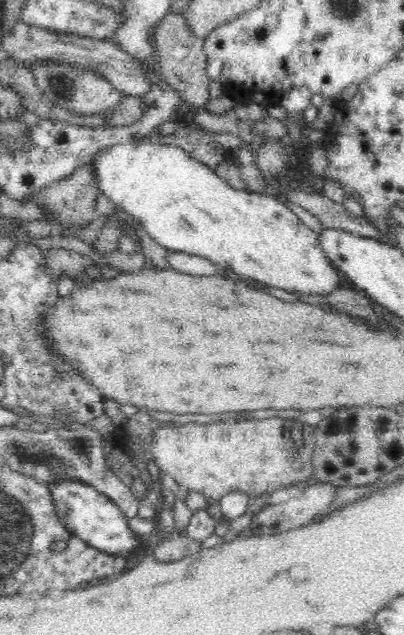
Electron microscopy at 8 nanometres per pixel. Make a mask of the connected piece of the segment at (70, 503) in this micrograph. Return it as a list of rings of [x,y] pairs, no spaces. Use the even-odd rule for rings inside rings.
[[[57,479],[51,483],[53,483],[51,496],[55,512],[69,534],[84,540],[100,551],[110,555],[123,555],[125,558],[139,548],[137,534],[131,532],[128,518],[107,495],[81,481]]]

